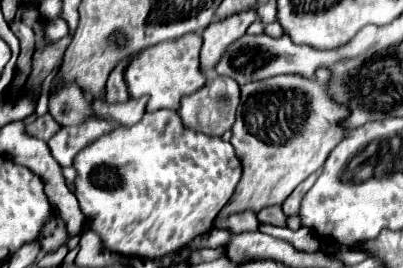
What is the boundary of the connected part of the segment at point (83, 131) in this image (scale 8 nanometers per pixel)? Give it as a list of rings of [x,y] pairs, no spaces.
[[[88,119],[74,127],[62,127],[48,141],[48,147],[60,167],[72,167],[72,159],[78,155],[78,151],[82,151],[96,137],[110,133],[112,129],[114,129],[114,125],[110,125],[104,119]]]

